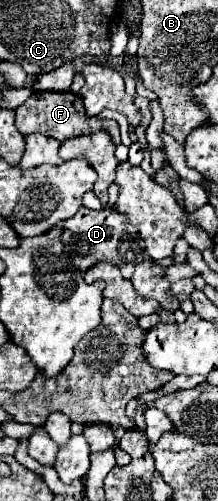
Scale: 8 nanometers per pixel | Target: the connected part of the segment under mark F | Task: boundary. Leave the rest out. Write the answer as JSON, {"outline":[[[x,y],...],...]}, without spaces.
{"outline":[[[34,91],[28,101],[24,101],[16,109],[16,127],[22,135],[30,133],[46,133],[46,135],[58,135],[58,141],[66,141],[70,137],[94,133],[98,129],[108,129],[112,135],[112,141],[120,145],[120,129],[114,119],[102,121],[98,117],[86,117],[86,109],[82,105],[82,99],[70,91],[56,93],[56,91]]]}

